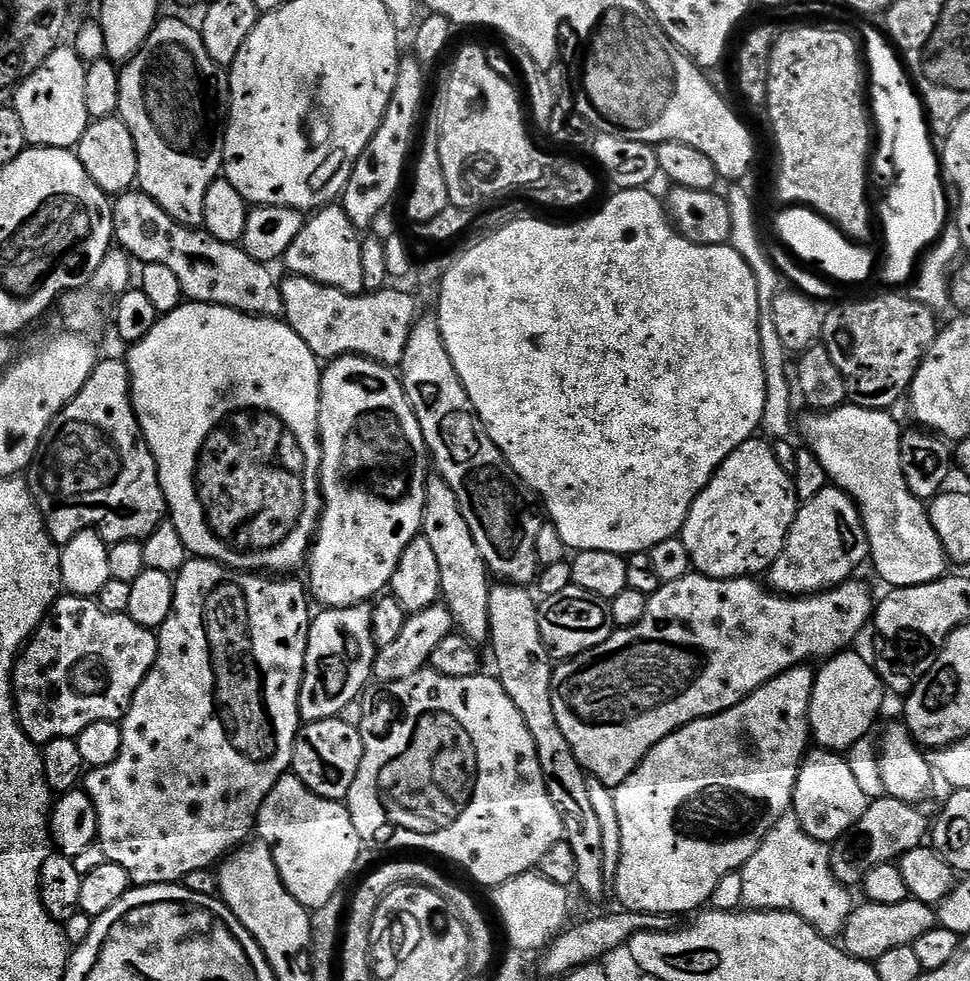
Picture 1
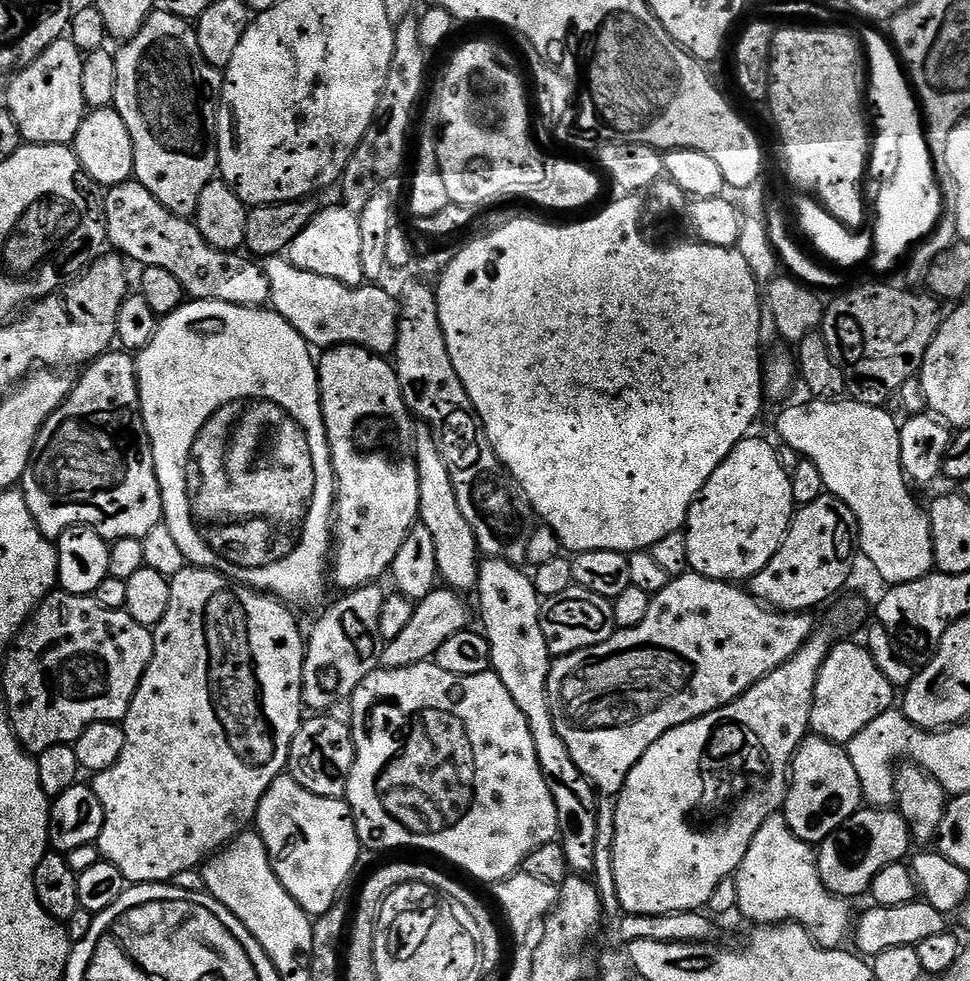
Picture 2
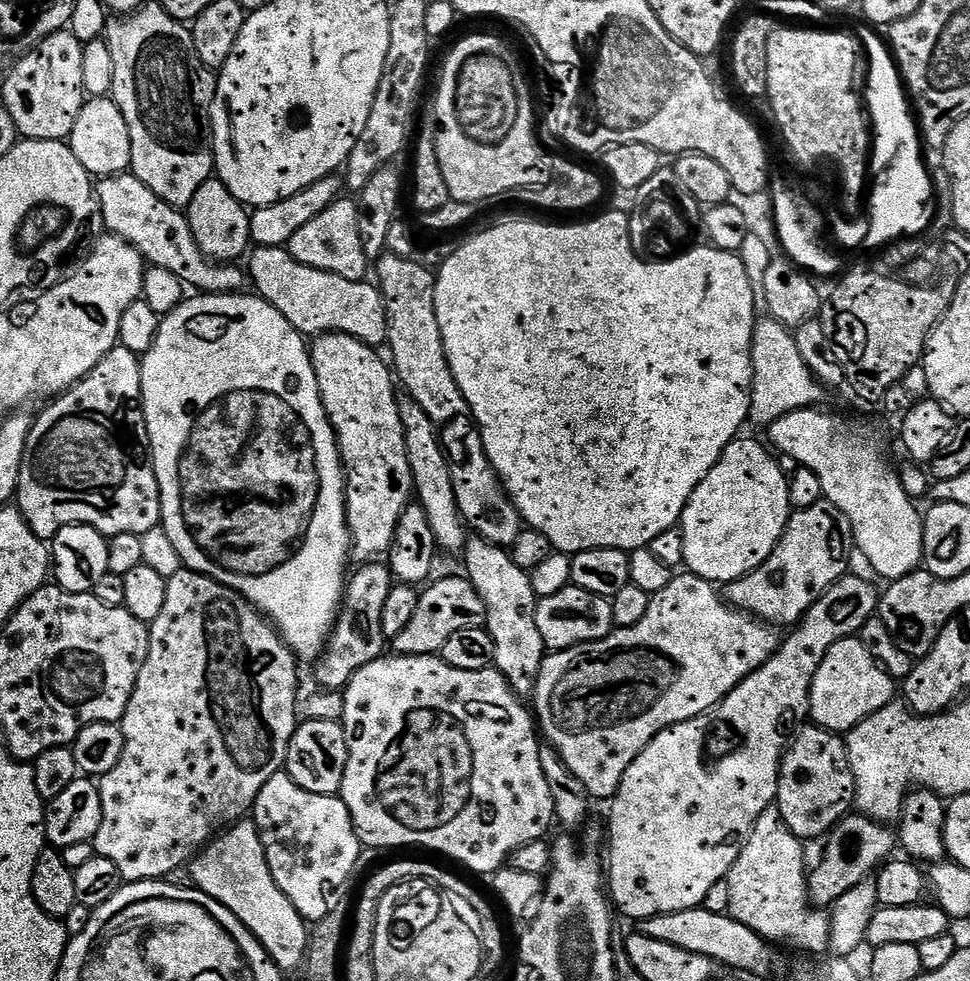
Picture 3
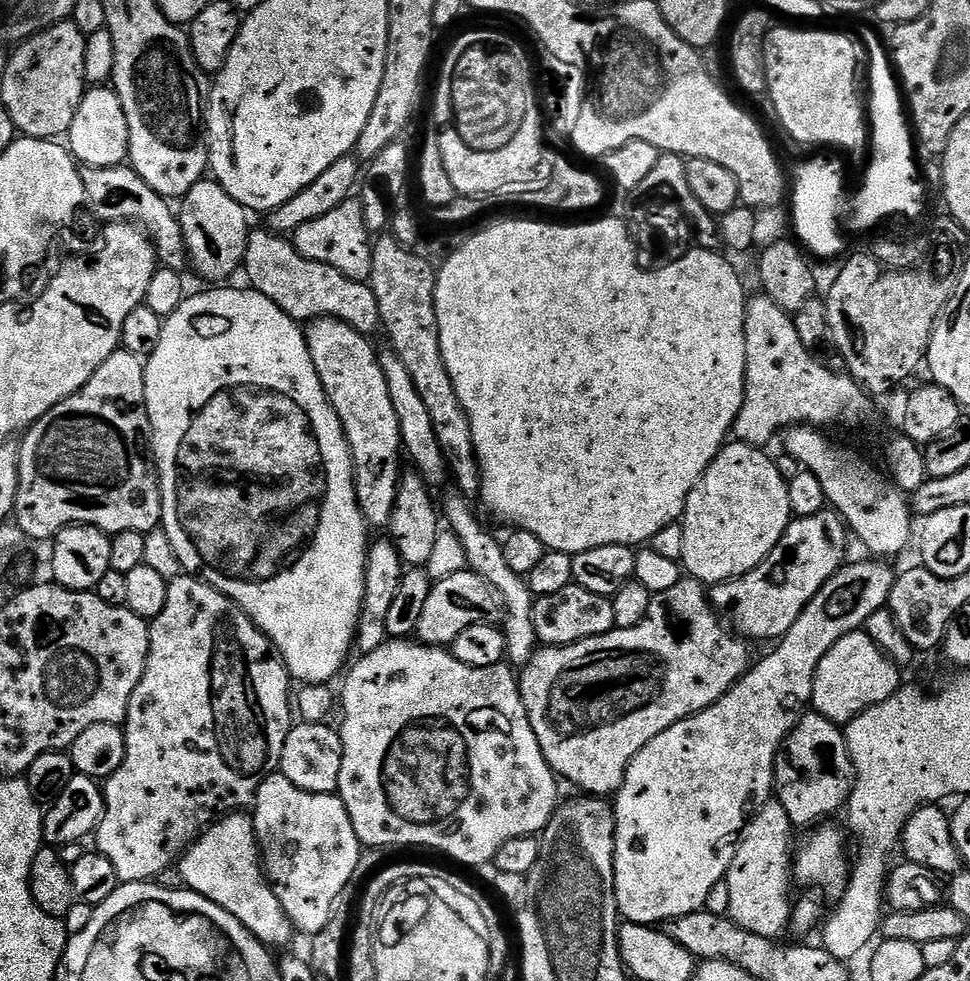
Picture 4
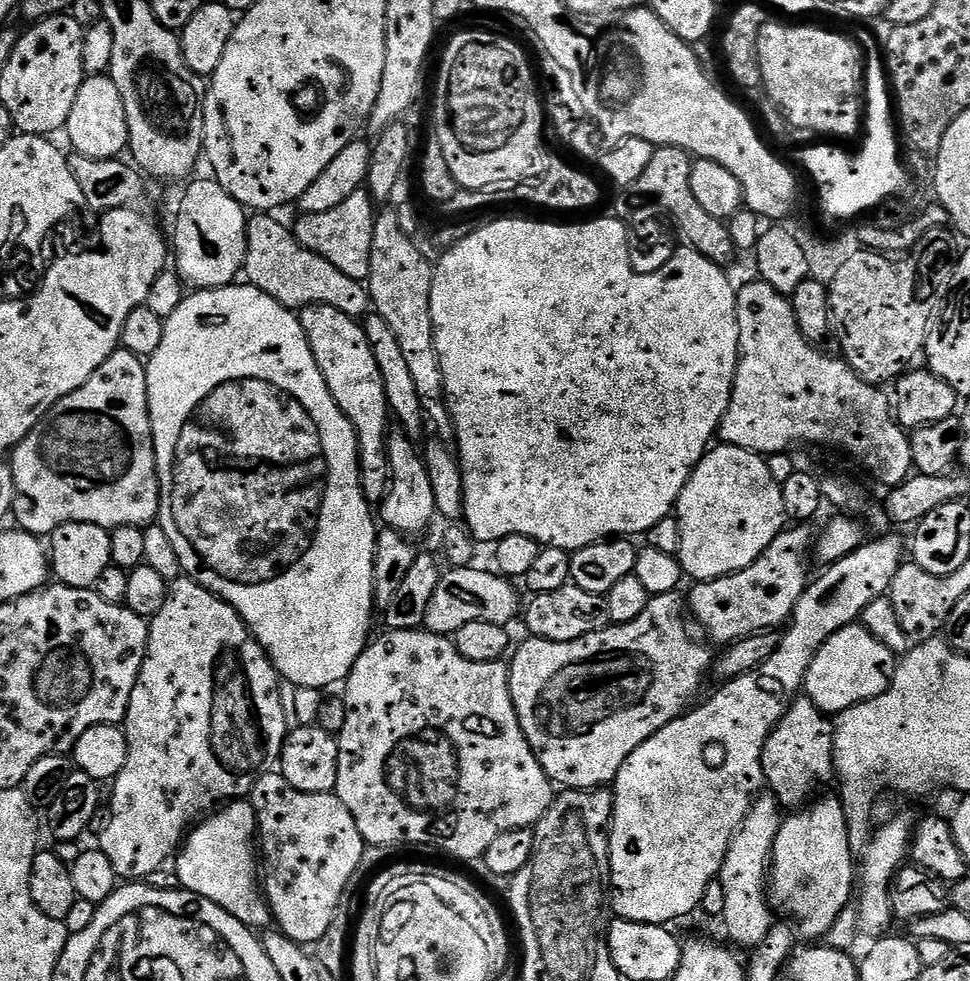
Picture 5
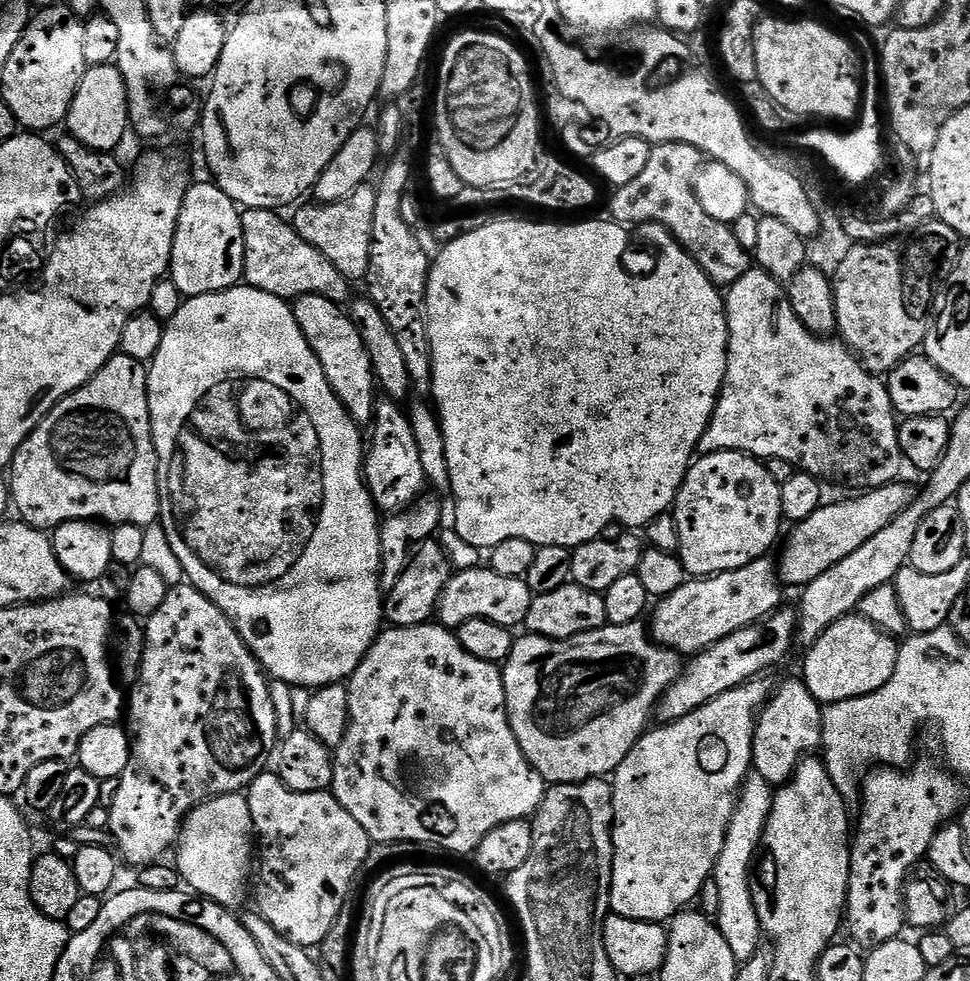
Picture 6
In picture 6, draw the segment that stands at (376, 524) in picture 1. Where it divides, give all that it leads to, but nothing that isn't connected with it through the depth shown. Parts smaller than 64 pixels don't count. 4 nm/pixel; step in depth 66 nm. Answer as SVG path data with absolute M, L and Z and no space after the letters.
M318 294L300 296L291 305L291 310L330 382L332 393L340 399L342 406L357 424L371 425L378 399L378 385L372 373L372 359L366 350L366 342L351 315L330 298L322 298Z

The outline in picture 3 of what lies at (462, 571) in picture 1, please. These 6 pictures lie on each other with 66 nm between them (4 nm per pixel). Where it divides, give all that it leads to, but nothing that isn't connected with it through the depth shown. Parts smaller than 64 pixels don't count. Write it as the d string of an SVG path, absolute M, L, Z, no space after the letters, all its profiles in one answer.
M406 394L397 399L396 405L406 434L406 458L410 462L414 496L422 506L422 510L426 510L426 522L430 522L430 530L434 530L437 549L441 553L463 553L466 525L460 514L460 507L456 505L450 466L444 454L444 445L440 442L438 429L434 426L434 422L430 422L426 410L422 410L422 406L418 406L418 402L414 402Z

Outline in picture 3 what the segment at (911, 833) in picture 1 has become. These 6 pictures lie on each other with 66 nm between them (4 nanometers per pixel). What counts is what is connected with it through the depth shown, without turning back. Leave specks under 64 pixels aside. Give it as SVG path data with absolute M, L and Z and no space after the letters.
M849 814L844 819L836 823L836 827L828 833L826 837L828 845L824 848L824 853L820 856L820 861L813 867L808 874L808 903L816 910L828 910L846 890L854 890L863 880L869 879L893 855L892 851L897 851L898 836L895 831L887 824L879 824L876 820L871 820L868 816L859 814Z

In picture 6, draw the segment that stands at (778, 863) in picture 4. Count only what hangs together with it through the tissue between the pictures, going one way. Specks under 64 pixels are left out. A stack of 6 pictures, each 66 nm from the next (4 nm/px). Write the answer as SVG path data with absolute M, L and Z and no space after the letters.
M755 774L749 775L744 782L740 799L736 801L736 809L726 834L726 842L722 846L722 854L716 863L714 879L718 882L718 898L722 901L722 906L714 920L722 938L726 938L730 950L734 950L734 958L737 962L750 959L762 944L760 919L752 901L753 881L748 880L748 871L751 868L753 871L754 861L757 859L758 849L764 838L764 827L772 813L773 795L774 785L766 782L766 778Z

